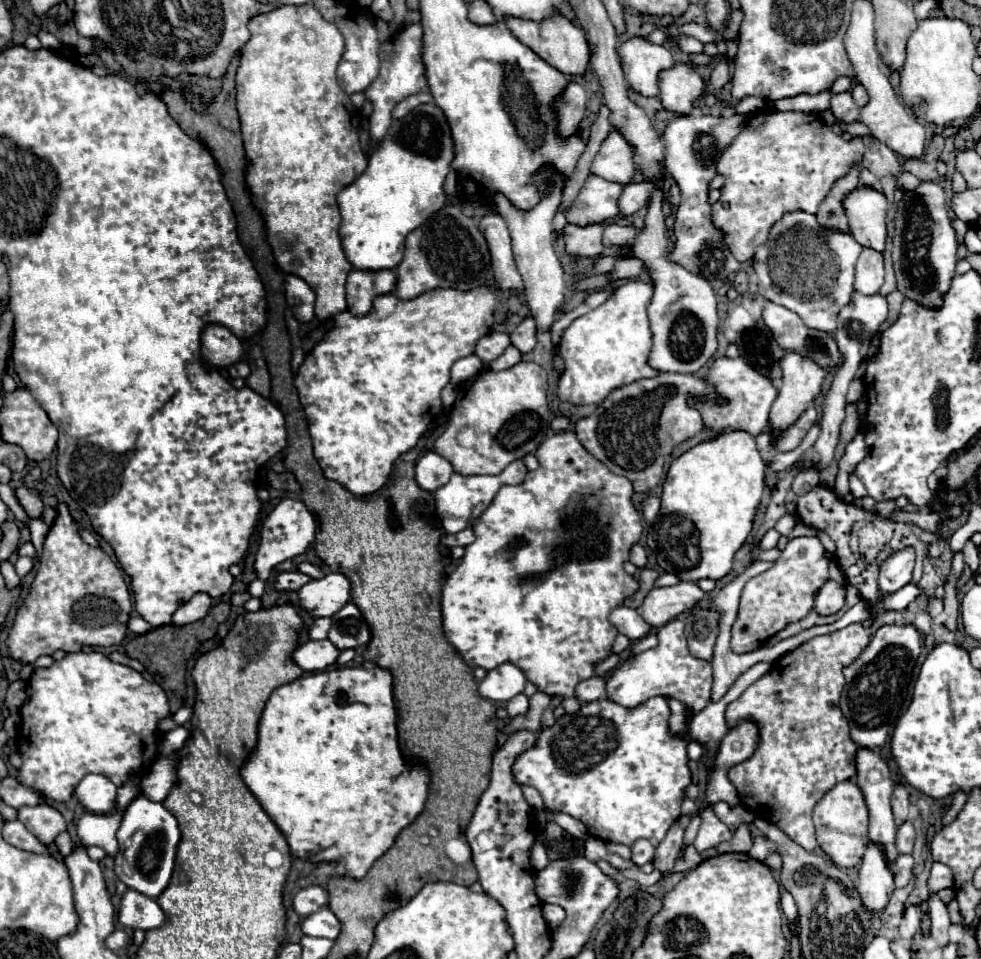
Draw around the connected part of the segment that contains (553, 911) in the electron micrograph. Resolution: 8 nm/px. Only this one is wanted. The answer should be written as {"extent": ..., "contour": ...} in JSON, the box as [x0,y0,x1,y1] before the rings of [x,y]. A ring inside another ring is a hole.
{"extent":[542,904,566,930],"contour":[[[544,904],[542,906],[542,912],[544,912],[544,920],[548,922],[550,930],[556,930],[556,926],[566,918],[564,908],[558,906],[558,904]]]}

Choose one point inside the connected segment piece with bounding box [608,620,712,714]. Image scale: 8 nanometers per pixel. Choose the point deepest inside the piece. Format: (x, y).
(668, 669)

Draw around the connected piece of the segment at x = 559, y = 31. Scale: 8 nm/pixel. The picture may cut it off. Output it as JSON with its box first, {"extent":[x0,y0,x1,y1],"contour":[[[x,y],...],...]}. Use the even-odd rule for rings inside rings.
{"extent":[506,14,590,76],"contour":[[[554,14],[552,18],[548,18],[544,22],[532,22],[532,20],[520,20],[520,18],[506,18],[506,22],[508,22],[508,28],[512,30],[512,34],[516,34],[516,38],[520,38],[520,42],[524,42],[526,46],[532,46],[532,50],[536,50],[536,54],[540,54],[540,58],[544,58],[552,68],[560,70],[562,74],[582,76],[588,70],[590,46],[588,46],[586,34],[582,28],[576,28],[562,14]]]}

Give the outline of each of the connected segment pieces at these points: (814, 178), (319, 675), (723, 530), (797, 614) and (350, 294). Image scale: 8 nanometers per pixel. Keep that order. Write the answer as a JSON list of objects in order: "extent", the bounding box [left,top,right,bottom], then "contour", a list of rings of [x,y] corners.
[{"extent":[712,112,864,262],"contour":[[[758,112],[750,116],[744,130],[734,138],[732,146],[724,150],[716,168],[726,176],[722,186],[720,200],[712,206],[712,216],[716,218],[716,226],[724,230],[728,238],[728,248],[736,256],[738,262],[748,262],[754,256],[754,250],[766,242],[768,232],[776,220],[782,218],[788,210],[806,210],[816,212],[820,202],[826,198],[834,182],[850,172],[850,168],[860,162],[864,156],[862,138],[854,136],[852,140],[844,140],[830,130],[824,122],[820,122],[814,114],[804,112]]]},{"extent":[240,666,430,880],"contour":[[[380,666],[312,672],[276,688],[260,716],[256,748],[244,760],[240,774],[286,838],[294,858],[342,862],[352,880],[364,878],[396,834],[422,812],[430,782],[428,768],[416,768],[400,752],[392,674]]]},{"extent":[648,430,766,582],"contour":[[[742,430],[718,432],[712,438],[696,444],[688,452],[680,454],[676,460],[672,460],[660,498],[662,508],[658,520],[654,522],[648,534],[648,546],[656,554],[660,568],[688,582],[696,582],[700,578],[720,580],[722,576],[726,576],[732,568],[732,558],[736,550],[744,544],[752,528],[756,506],[760,504],[760,498],[766,490],[764,474],[766,464],[756,448],[754,436]]]},{"extent":[730,536,828,652],"contour":[[[798,536],[788,542],[782,550],[774,568],[746,582],[736,622],[732,624],[732,640],[730,646],[734,652],[752,652],[756,644],[764,644],[764,640],[778,634],[792,622],[802,620],[814,602],[814,592],[828,580],[828,560],[824,558],[824,546],[816,536]]]},{"extent":[346,270,396,316],"contour":[[[352,270],[346,280],[346,302],[348,312],[354,316],[364,316],[372,308],[372,300],[380,294],[394,290],[396,274],[394,270]]]}]

